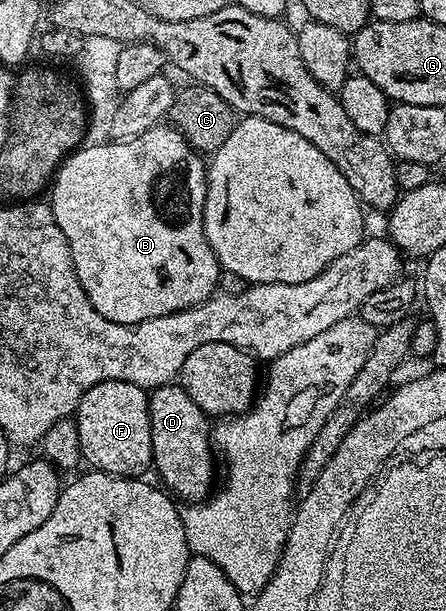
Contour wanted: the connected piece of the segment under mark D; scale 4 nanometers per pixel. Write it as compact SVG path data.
M178 382L159 384L151 389L148 413L152 462L154 472L160 475L159 483L180 502L196 502L207 497L218 480L218 460L214 455L210 417Z

